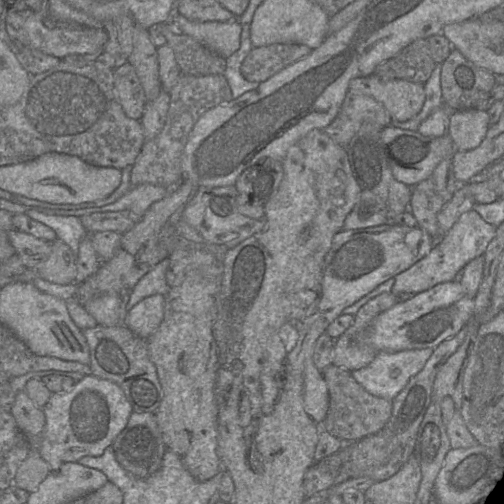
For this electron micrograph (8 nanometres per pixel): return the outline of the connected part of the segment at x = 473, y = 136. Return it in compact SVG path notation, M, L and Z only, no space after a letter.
M450 110L448 134L453 140L455 151L477 148L484 140L491 125L487 110Z

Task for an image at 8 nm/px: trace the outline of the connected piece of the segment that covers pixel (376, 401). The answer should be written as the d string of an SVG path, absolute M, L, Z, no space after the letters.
M331 365L320 371L327 383L330 398L326 418L319 424L321 430L345 443L351 443L375 434L386 426L392 415L392 401L370 394L346 369Z

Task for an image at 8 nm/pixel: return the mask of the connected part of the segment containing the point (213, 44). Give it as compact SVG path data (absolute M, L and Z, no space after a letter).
M174 11L168 22L174 22L183 34L194 38L225 59L235 53L241 44L242 28L238 18L228 22L196 22Z

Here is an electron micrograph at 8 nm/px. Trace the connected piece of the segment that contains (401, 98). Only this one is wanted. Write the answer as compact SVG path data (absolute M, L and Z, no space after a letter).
M374 74L351 79L349 90L371 96L385 107L392 119L400 122L416 116L426 99L422 83L404 79L383 81Z

